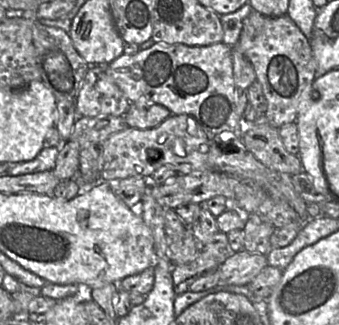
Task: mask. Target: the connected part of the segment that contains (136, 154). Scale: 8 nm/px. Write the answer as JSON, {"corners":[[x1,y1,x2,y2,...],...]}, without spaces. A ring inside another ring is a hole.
{"corners":[[171,115,158,127,151,129,138,129,127,127,125,130,112,134,102,143,99,157,99,179,108,183,129,177,149,179,150,176,162,166,172,166,178,175,187,175,194,172,217,171,212,170,208,162,209,135,207,135,193,116],[175,139,182,139,185,144,185,155,176,155,173,151]]}

